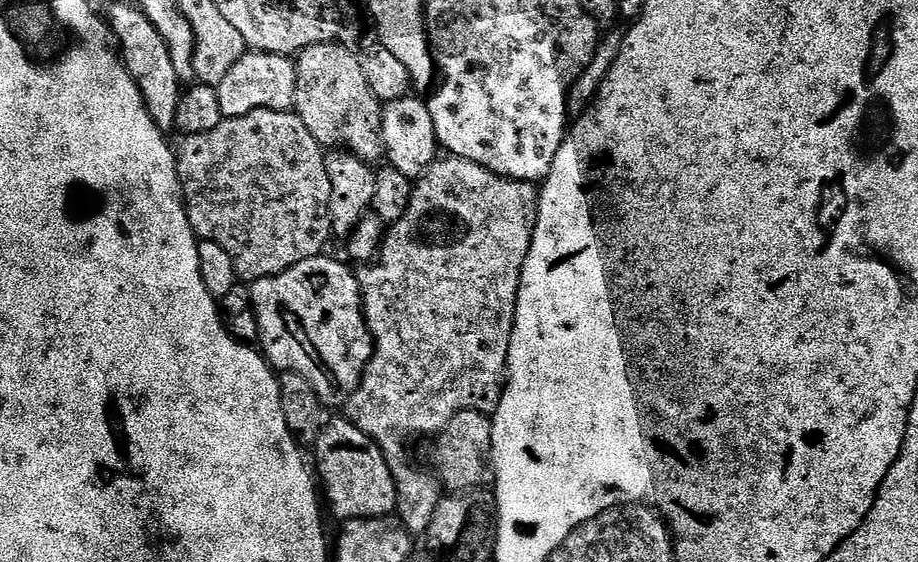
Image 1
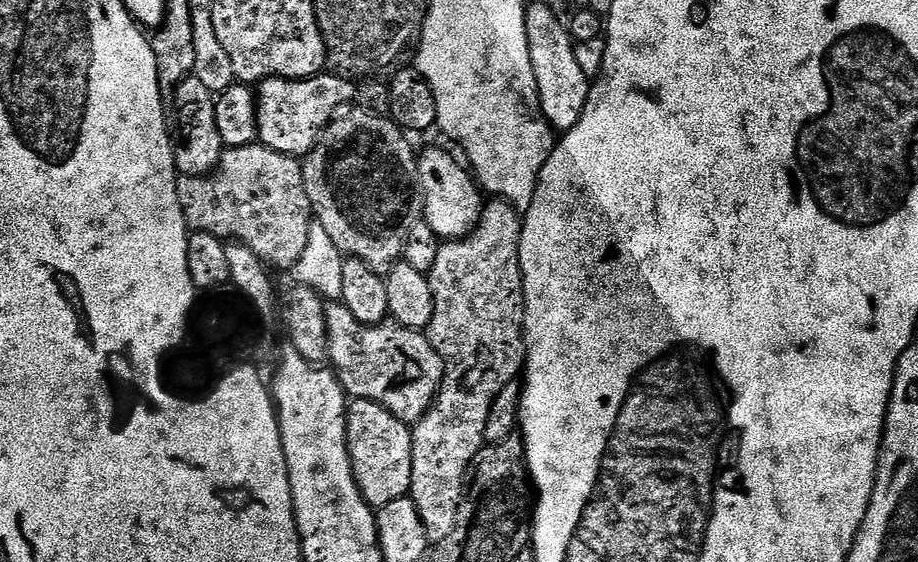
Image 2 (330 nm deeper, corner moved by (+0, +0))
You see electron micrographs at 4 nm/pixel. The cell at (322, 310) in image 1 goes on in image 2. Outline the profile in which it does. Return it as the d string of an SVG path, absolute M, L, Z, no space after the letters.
M340 302L333 303L327 309L326 315L330 364L340 377L340 384L344 387L345 393L352 398L372 400L375 404L392 411L403 424L415 426L432 409L436 393L440 391L440 384L444 381L445 363L434 350L427 335L414 328L403 328L395 322L363 324Z

